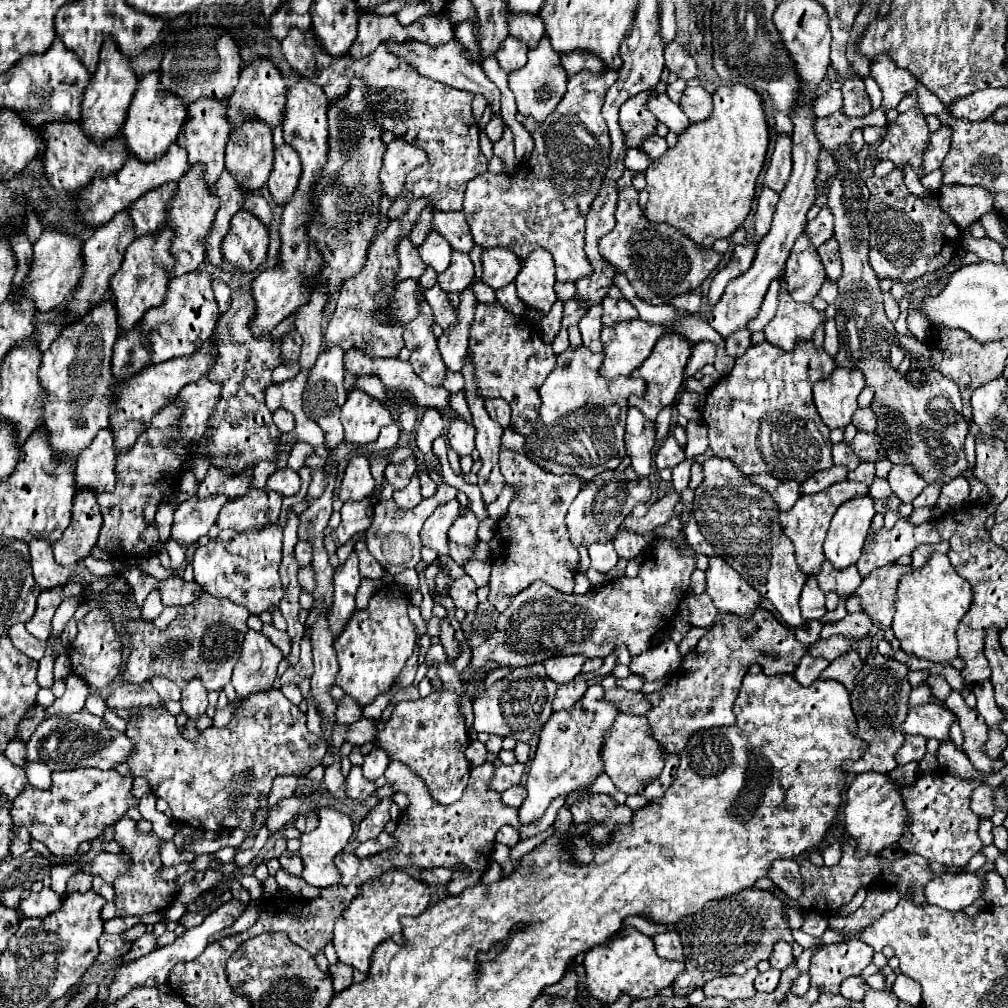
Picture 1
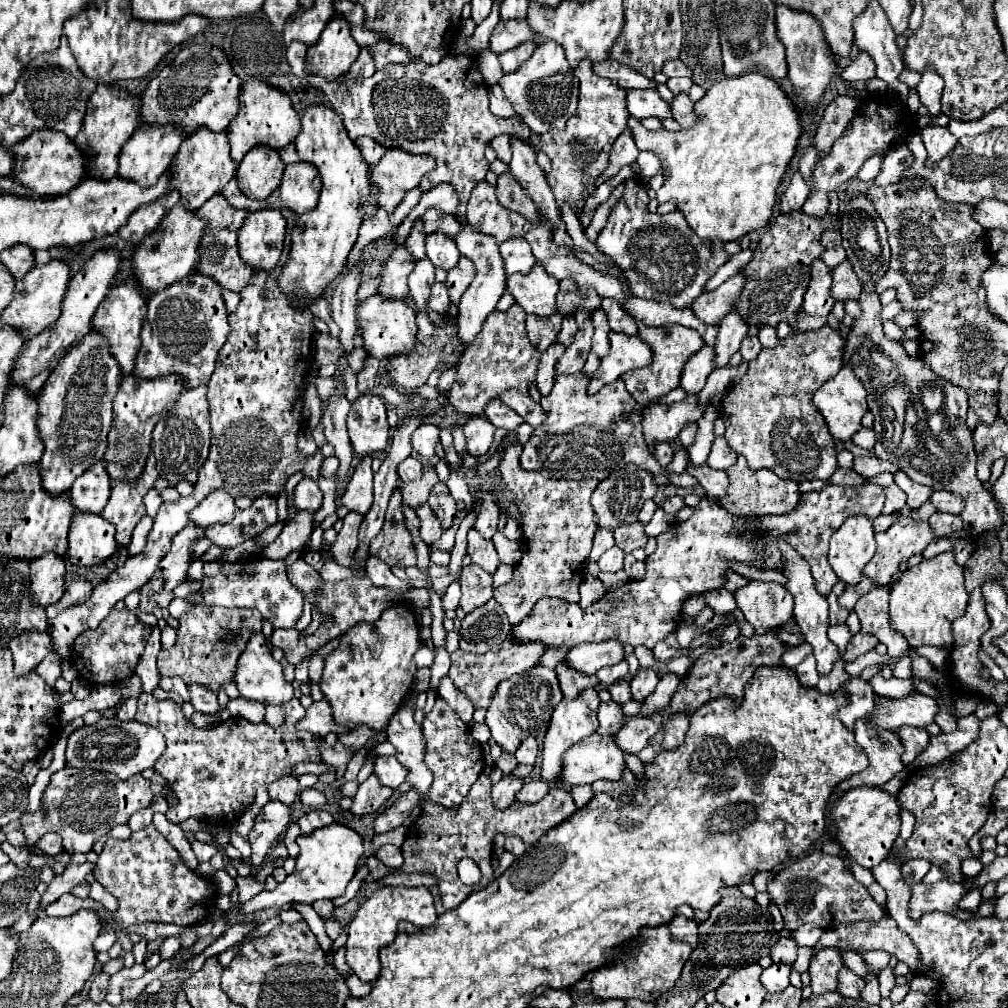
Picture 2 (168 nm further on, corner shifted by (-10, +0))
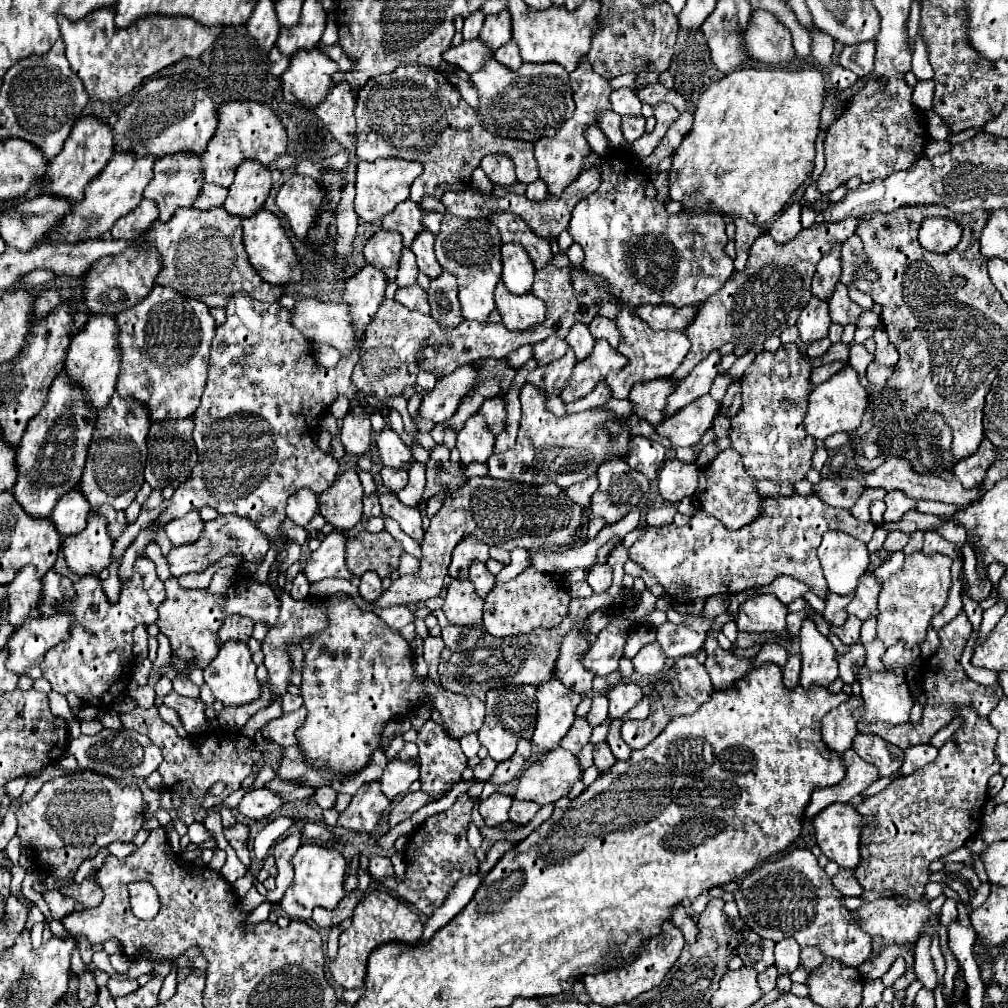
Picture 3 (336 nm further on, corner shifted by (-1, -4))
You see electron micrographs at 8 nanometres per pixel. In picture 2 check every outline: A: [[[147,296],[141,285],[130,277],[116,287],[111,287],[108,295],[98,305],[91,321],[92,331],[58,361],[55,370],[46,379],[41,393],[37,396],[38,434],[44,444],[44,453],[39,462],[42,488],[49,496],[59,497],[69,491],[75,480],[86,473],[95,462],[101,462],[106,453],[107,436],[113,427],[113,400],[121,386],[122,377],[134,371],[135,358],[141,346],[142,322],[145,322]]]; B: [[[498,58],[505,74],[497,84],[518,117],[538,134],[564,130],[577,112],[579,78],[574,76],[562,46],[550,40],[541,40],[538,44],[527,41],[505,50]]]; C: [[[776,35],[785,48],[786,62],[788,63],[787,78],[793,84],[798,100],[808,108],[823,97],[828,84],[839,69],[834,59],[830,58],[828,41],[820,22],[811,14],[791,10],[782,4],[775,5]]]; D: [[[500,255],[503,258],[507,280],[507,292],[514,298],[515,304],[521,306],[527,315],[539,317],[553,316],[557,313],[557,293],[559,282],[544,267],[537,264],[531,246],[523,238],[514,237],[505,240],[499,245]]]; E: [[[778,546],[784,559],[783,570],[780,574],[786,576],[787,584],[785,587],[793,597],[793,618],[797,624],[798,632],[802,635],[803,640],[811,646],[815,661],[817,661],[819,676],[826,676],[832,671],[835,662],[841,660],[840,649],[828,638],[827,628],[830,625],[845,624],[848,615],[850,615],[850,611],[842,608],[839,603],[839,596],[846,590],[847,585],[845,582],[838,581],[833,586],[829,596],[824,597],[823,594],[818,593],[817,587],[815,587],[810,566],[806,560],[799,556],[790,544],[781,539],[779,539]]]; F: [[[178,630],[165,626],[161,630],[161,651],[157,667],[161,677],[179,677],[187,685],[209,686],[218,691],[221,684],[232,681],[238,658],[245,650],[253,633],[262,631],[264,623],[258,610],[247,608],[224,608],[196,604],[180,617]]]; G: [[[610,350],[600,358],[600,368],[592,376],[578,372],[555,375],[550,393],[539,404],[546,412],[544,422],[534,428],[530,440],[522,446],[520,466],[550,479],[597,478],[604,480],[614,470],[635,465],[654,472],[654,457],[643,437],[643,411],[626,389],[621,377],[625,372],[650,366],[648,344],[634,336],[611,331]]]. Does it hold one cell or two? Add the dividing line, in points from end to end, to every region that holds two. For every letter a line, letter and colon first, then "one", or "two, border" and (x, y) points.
A: two, border (92, 331), (99, 333), (108, 342), (109, 352), (116, 360), (123, 376)
B: two, border (537, 44), (527, 60), (517, 69), (505, 73)
C: one
D: two, border (536, 264), (527, 273), (515, 272), (508, 277)
E: two, border (827, 597), (828, 620), (831, 624)
F: two, border (177, 631), (173, 644), (168, 649), (161, 649)
G: two, border (591, 376), (586, 386), (586, 391), (591, 394), (605, 384), (620, 379)

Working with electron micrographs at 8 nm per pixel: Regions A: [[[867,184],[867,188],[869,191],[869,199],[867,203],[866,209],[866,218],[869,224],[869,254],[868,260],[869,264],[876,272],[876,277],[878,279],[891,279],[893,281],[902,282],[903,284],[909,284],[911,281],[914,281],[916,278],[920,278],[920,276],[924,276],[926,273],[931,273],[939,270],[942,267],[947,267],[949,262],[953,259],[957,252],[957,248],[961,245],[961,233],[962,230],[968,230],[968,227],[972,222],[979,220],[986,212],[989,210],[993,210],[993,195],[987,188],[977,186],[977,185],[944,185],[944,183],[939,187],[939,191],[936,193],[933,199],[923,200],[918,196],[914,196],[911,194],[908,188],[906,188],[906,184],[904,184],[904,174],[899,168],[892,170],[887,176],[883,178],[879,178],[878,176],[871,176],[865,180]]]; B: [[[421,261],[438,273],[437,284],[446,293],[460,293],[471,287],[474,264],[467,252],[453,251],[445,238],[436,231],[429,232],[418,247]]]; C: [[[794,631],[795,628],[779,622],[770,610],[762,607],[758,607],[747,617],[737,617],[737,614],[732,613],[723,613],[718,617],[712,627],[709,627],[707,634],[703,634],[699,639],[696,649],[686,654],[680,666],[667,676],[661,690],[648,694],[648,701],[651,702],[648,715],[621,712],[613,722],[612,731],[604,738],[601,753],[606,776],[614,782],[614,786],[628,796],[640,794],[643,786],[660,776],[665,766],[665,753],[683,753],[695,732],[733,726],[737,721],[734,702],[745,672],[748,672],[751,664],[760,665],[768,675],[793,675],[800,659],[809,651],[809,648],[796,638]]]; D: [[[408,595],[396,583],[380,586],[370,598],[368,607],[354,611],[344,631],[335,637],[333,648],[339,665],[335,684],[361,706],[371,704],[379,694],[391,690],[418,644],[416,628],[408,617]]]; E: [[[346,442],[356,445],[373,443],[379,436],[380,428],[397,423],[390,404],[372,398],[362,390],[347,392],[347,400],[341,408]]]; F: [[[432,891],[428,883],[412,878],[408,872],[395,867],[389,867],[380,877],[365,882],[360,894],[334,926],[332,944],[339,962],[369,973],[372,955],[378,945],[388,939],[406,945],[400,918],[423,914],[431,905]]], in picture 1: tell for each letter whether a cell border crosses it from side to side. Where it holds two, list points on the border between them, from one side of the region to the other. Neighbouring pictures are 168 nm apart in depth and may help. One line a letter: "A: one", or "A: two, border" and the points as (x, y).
A: two, border (935, 195), (939, 207), (961, 230)
B: two, border (453, 251), (450, 254), (447, 268), (438, 274)
C: two, border (647, 715), (647, 722), (651, 728), (652, 736), (665, 752)
D: one
E: one
F: one

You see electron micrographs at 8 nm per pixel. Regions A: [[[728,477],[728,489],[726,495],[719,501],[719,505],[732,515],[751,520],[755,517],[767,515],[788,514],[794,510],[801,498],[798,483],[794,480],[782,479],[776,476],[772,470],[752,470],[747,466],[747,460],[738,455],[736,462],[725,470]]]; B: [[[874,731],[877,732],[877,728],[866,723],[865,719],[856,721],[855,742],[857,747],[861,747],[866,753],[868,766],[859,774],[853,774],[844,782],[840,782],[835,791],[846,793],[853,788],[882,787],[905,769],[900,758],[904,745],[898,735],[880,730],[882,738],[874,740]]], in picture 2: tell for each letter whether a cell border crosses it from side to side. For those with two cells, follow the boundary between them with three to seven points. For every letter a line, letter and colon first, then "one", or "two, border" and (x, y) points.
A: one
B: one

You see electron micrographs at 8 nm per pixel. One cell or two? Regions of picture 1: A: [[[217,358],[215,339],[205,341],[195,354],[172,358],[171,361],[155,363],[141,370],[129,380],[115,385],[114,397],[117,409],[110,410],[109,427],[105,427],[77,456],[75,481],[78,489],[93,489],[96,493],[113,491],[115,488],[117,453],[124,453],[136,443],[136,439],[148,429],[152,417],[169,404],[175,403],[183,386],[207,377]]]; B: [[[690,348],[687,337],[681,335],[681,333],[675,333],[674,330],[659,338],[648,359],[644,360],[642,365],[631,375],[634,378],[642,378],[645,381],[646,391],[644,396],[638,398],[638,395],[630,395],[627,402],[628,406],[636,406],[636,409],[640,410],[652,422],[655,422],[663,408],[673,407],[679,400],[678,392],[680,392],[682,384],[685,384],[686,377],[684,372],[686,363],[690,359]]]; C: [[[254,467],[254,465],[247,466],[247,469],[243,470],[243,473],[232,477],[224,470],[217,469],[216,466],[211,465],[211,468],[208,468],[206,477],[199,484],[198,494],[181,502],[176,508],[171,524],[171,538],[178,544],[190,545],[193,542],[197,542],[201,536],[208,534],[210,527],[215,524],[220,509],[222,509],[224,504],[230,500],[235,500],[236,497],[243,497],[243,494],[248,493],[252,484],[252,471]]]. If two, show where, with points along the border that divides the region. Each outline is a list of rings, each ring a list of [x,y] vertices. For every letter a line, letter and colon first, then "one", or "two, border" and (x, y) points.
A: two, border (108, 427), (112, 430), (113, 444), (117, 452)
B: one
C: two, border (196, 496), (224, 495), (229, 500)

